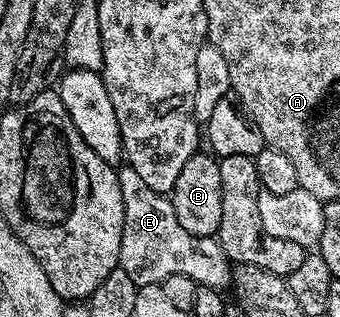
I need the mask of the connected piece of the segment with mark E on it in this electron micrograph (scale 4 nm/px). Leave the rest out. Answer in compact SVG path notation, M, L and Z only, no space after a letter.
M124 165L119 170L119 183L121 184L121 200L125 204L125 224L121 232L119 268L125 271L135 286L160 285L170 274L189 276L199 285L211 286L220 292L226 291L227 285L229 287L232 285L233 263L227 257L227 253L219 247L214 237L202 238L185 232L185 228L181 228L181 223L177 221L177 212L173 212L173 204L168 195L153 192L153 188L149 188L149 184L145 184L145 180L141 180L141 176L137 176L137 172L128 165Z

